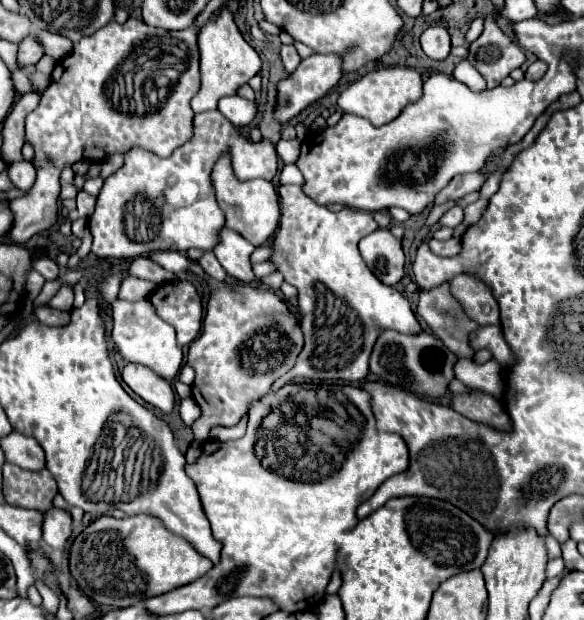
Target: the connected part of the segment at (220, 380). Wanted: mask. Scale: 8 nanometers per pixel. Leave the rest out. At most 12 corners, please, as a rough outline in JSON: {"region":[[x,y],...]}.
{"region":[[216,283],[186,361],[192,425],[238,425],[304,341],[274,291]]}

